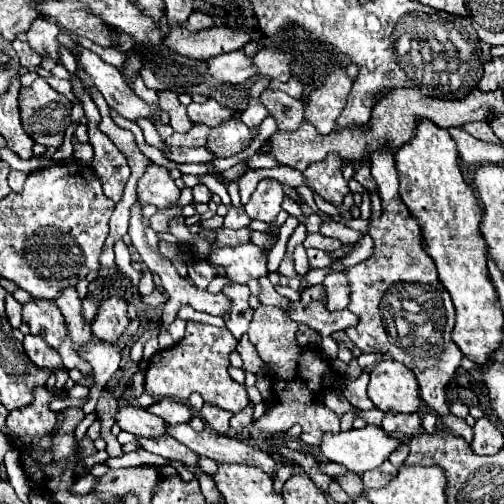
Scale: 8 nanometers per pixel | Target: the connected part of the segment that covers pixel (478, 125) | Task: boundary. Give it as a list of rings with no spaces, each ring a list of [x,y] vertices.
[[[472,122],[472,124],[464,124],[462,126],[466,132],[470,132],[474,138],[482,140],[482,142],[490,142],[490,144],[502,144],[500,138],[496,138],[492,132],[490,132],[490,126],[486,122]]]

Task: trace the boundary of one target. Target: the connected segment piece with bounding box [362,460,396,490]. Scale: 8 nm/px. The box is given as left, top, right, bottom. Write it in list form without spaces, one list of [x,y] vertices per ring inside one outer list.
[[[386,460],[380,468],[376,468],[376,470],[372,470],[372,472],[364,472],[364,474],[362,474],[362,484],[364,484],[364,488],[368,488],[368,490],[372,490],[372,488],[382,488],[382,486],[386,486],[386,484],[394,478],[394,474],[396,474],[396,468]]]

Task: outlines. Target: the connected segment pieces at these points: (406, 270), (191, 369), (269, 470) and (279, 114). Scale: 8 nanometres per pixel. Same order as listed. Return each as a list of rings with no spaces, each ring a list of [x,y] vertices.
[[[390,150],[374,152],[370,156],[370,170],[376,184],[384,184],[382,216],[370,222],[370,236],[374,240],[372,256],[344,270],[350,282],[348,310],[358,316],[356,328],[348,328],[346,336],[364,354],[376,352],[382,354],[382,358],[406,364],[418,378],[420,398],[438,415],[445,416],[450,411],[444,390],[464,356],[450,338],[454,328],[454,304],[448,290],[438,280],[432,258],[422,246],[418,222],[398,194],[394,154]]]
[[[188,322],[186,336],[178,344],[174,344],[168,350],[160,350],[150,358],[144,390],[152,396],[176,398],[180,402],[188,402],[188,396],[192,392],[198,392],[204,398],[204,402],[236,414],[250,404],[246,386],[238,384],[228,374],[230,368],[228,356],[230,352],[236,350],[236,344],[238,340],[226,328]]]
[[[190,424],[168,426],[168,434],[200,456],[204,454],[216,462],[238,462],[238,464],[246,464],[246,466],[256,466],[256,468],[264,470],[266,474],[270,474],[272,478],[276,478],[278,466],[276,466],[272,454],[252,448],[240,440],[234,440],[230,436],[218,436],[208,428],[202,432],[196,432]]]
[[[264,90],[260,94],[260,102],[268,108],[270,116],[278,120],[278,130],[292,132],[300,128],[304,118],[304,106],[300,100],[294,100],[280,90]]]

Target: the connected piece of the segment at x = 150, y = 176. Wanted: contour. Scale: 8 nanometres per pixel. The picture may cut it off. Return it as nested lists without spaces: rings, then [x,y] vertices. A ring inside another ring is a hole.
[[[150,164],[138,184],[138,202],[154,204],[158,210],[176,208],[180,200],[180,190],[174,184],[170,172],[164,166]]]

